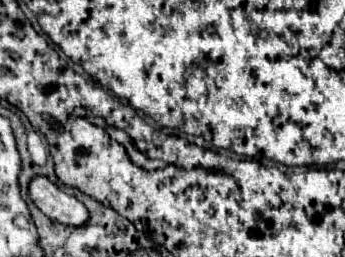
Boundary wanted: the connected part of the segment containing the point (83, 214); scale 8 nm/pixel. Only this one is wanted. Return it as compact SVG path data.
M45 176L31 180L29 198L53 222L67 226L85 226L89 222L89 210L77 198L61 192Z

